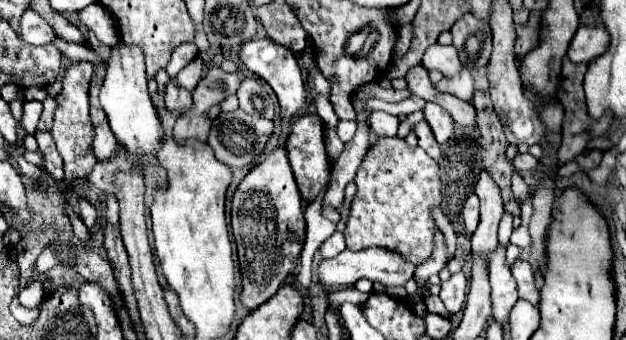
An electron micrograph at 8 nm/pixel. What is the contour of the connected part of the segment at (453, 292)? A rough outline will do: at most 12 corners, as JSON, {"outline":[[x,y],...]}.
{"outline":[[461,271],[441,283],[439,297],[449,315],[459,313],[467,297]]}

